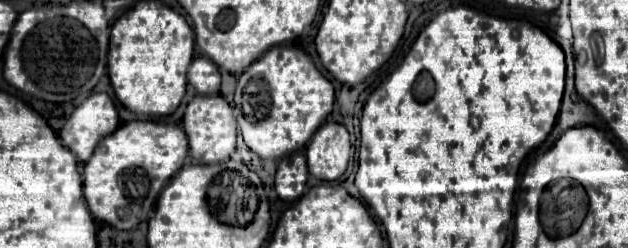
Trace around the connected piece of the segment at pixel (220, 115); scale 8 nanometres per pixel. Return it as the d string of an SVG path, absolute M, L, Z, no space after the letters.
M194 96L192 102L186 106L184 114L184 130L190 142L190 154L202 164L216 164L228 160L236 148L236 116L232 106L222 96Z

